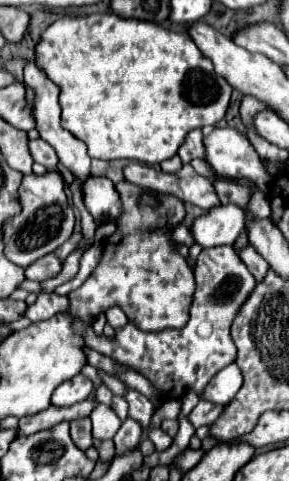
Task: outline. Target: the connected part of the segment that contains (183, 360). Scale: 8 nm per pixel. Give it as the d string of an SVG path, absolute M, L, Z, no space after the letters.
M217 246L201 250L195 274L195 296L189 308L189 322L183 328L165 328L159 332L143 332L133 322L127 322L123 328L117 328L113 338L105 334L95 334L93 326L83 324L83 320L73 318L75 332L85 338L85 344L105 356L111 356L123 366L143 374L151 386L157 390L157 400L181 400L187 392L203 394L209 380L227 364L235 362L237 348L231 340L231 320L235 312L243 306L243 300L251 296L255 288L255 278L239 260L239 254L233 246Z

